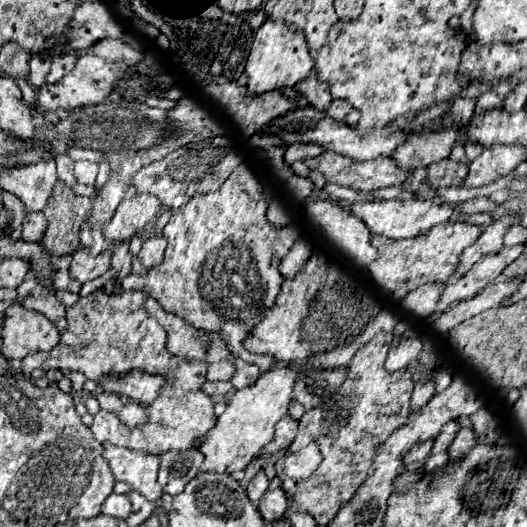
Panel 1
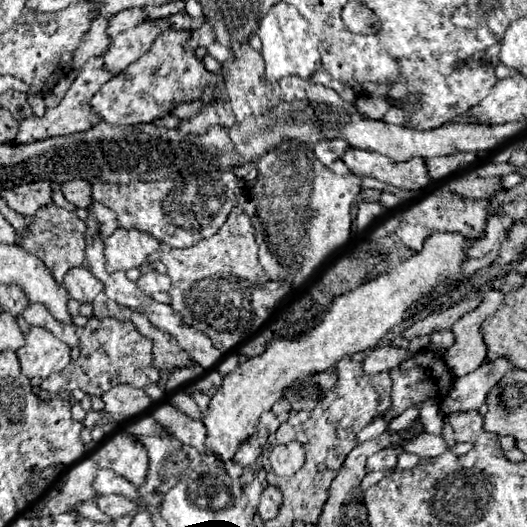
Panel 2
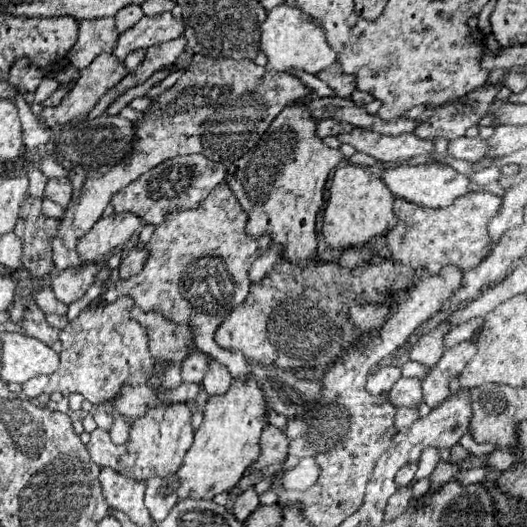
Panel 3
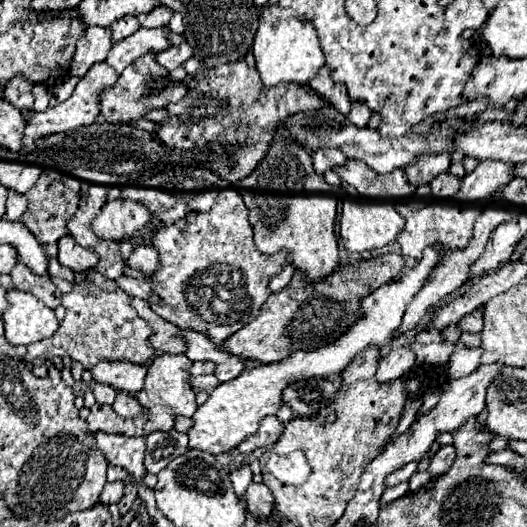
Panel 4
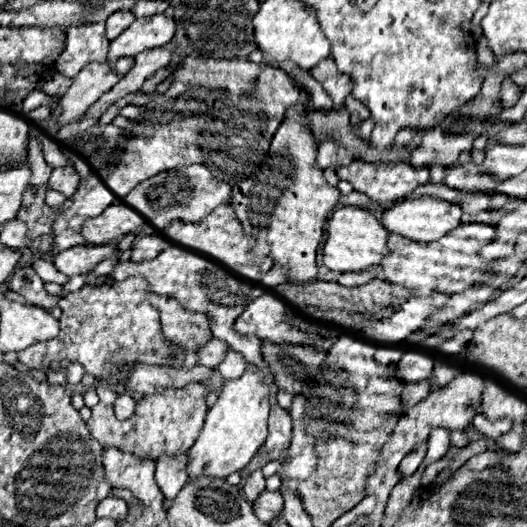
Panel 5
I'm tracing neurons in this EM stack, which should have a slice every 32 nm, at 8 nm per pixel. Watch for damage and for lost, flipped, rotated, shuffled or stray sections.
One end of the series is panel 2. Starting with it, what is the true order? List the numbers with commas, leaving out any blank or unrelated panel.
2, 4, 1, 3, 5

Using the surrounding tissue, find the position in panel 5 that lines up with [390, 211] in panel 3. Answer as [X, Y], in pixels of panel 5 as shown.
[386, 247]

